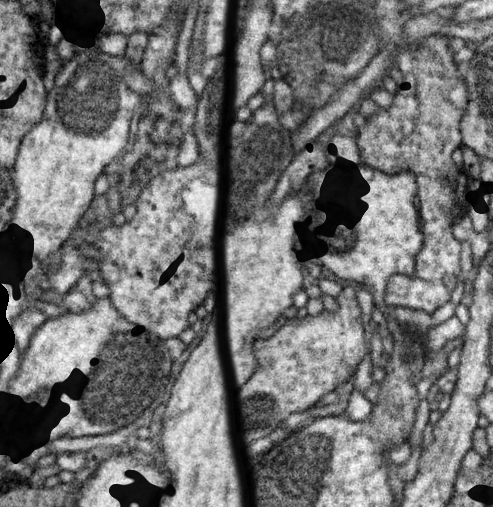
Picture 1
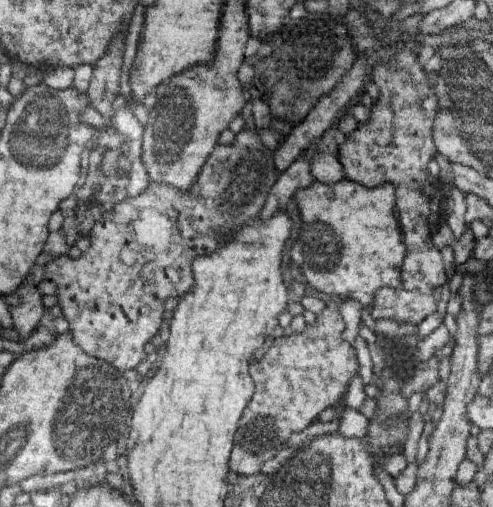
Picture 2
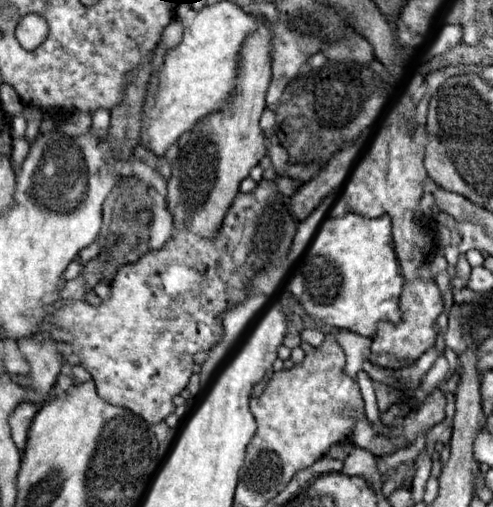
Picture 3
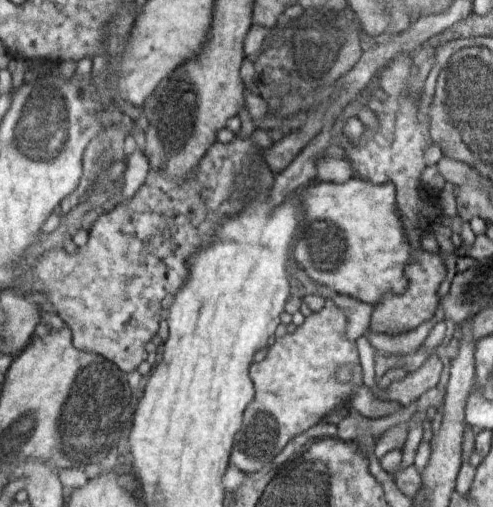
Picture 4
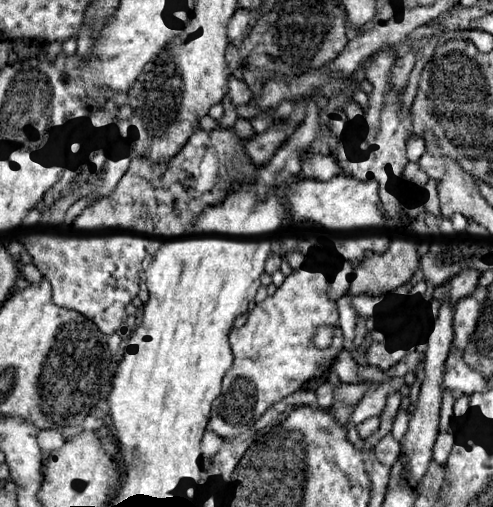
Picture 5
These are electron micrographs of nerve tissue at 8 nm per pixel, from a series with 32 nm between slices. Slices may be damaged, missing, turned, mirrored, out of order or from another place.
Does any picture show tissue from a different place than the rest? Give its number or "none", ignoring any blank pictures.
none

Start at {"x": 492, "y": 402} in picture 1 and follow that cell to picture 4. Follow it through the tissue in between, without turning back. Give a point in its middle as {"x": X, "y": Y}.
{"x": 489, "y": 415}

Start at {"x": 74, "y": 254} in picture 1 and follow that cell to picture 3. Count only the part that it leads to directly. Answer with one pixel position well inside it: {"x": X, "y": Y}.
{"x": 39, "y": 351}

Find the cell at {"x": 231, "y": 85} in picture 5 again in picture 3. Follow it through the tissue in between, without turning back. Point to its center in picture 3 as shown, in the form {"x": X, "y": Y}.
{"x": 279, "y": 155}

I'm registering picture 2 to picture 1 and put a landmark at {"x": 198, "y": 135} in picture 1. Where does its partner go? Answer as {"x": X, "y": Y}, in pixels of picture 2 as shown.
{"x": 145, "y": 165}

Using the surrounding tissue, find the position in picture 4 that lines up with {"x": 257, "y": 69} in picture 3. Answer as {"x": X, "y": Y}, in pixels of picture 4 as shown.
{"x": 236, "y": 19}

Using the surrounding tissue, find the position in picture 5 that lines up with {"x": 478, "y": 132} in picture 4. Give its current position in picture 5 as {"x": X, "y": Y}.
{"x": 462, "y": 127}

